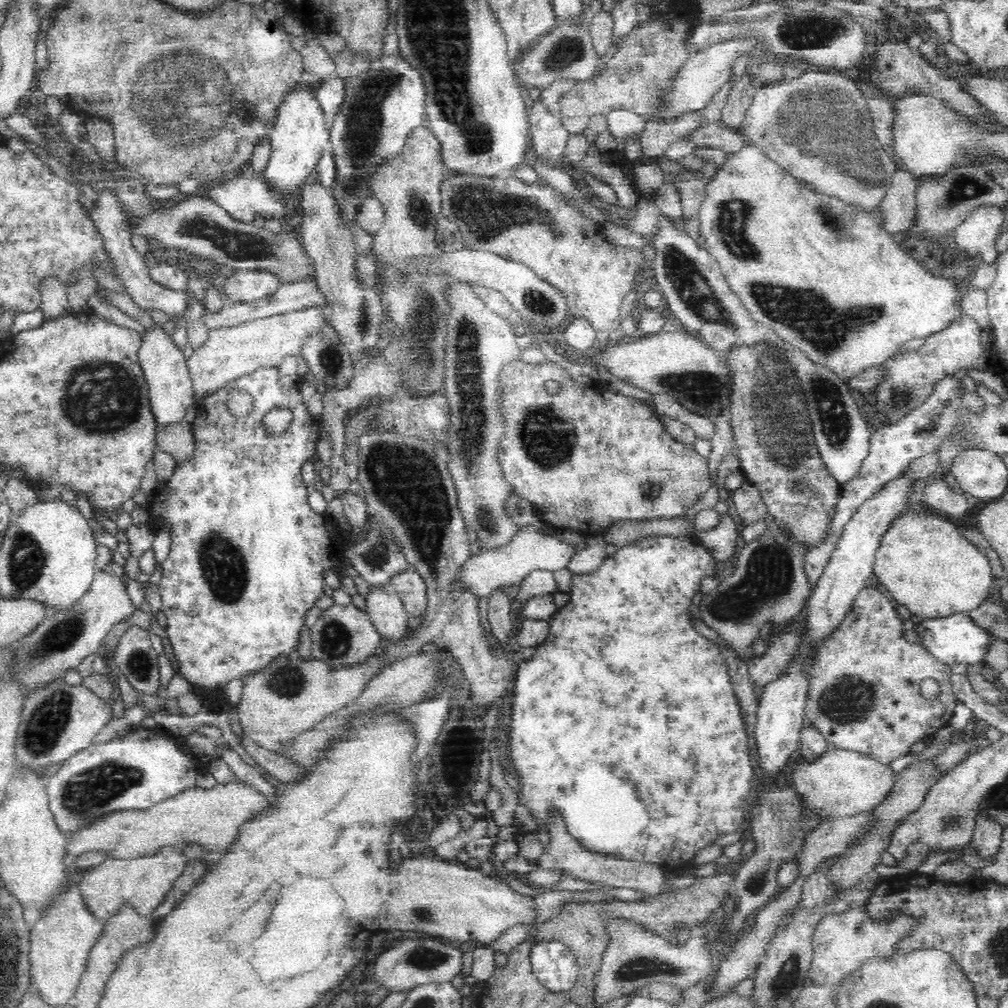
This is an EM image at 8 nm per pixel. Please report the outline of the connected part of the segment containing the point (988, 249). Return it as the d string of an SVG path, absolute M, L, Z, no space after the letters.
M984 206L970 215L953 231L956 244L968 256L980 258L986 264L992 264L999 255L996 251L996 238L1004 224L1004 214L1000 208Z

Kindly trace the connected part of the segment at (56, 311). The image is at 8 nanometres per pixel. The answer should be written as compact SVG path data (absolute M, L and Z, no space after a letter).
M49 274L43 276L38 286L38 293L42 298L41 308L47 320L56 320L56 318L69 314L69 301L67 285L62 283L58 275Z

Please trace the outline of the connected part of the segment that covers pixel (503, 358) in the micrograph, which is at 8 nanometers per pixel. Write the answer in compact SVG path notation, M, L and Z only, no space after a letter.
M452 282L442 290L448 314L446 314L446 341L444 341L443 389L452 409L451 443L447 466L450 469L458 491L459 507L465 524L476 532L481 548L496 548L508 544L520 531L505 517L503 500L512 493L511 486L503 479L502 469L495 455L495 446L503 436L503 413L495 401L497 378L502 368L512 360L520 360L520 349L516 345L518 331L509 324L509 320L500 317L484 305L471 285Z

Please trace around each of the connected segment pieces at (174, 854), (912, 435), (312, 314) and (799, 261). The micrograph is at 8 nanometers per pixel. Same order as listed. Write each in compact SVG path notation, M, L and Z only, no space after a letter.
M170 846L133 859L106 858L100 864L88 868L88 874L84 874L80 881L80 888L90 911L101 920L110 920L122 904L132 904L141 914L151 915L164 902L186 863L182 850Z
M951 376L937 380L930 396L916 408L911 408L896 424L880 428L872 433L869 442L869 453L862 461L858 474L848 482L839 485L835 507L827 526L825 537L806 554L806 573L814 586L823 574L831 554L837 546L838 540L844 532L846 524L856 514L863 502L876 496L894 478L908 468L916 458L930 452L935 452L942 439L950 432L955 412L964 407L961 401L962 384Z
M315 307L269 318L248 320L232 328L210 330L206 341L193 349L194 352L186 360L196 398L203 400L208 393L222 389L230 382L253 374L256 370L279 366L287 355L300 355L303 341L310 333L317 333L326 319L324 310Z
M741 126L737 130L741 131L744 146L730 154L725 163L717 168L715 177L705 188L706 196L699 208L698 218L701 235L705 240L704 246L718 261L726 283L738 297L738 301L742 303L742 307L746 309L750 319L772 329L785 344L798 348L798 351L805 355L807 360L823 368L828 368L838 379L848 384L854 376L862 375L862 372L868 368L886 363L908 340L926 338L940 332L940 330L948 328L956 316L964 314L962 311L964 297L960 297L960 291L949 280L934 276L924 270L919 262L901 249L900 244L894 241L892 236L882 230L879 225L881 219L879 208L872 212L864 212L844 204L836 197L815 191L802 179L788 174L776 161L770 159L764 148L746 135L744 127Z

